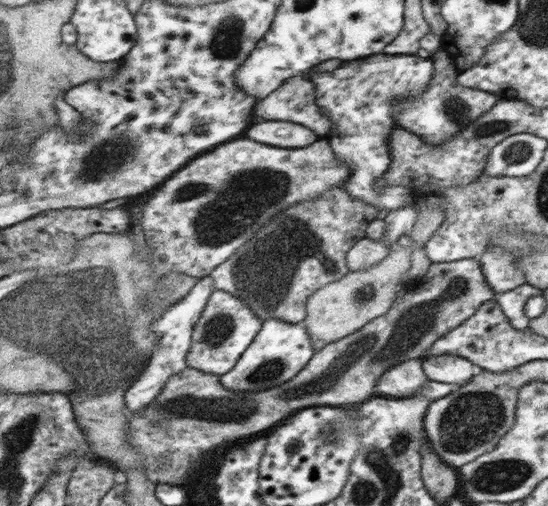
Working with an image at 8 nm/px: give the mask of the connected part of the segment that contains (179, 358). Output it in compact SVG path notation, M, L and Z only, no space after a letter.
M209 276L202 277L187 297L178 301L170 309L164 310L160 318L156 318L154 327L155 330L159 330L159 345L156 345L155 353L152 353L147 369L143 370L143 373L136 378L136 382L132 382L131 388L127 390L126 403L130 410L139 413L145 409L160 394L171 376L188 368L186 354L190 348L192 331L206 303L211 299L212 292L215 292L213 280Z

